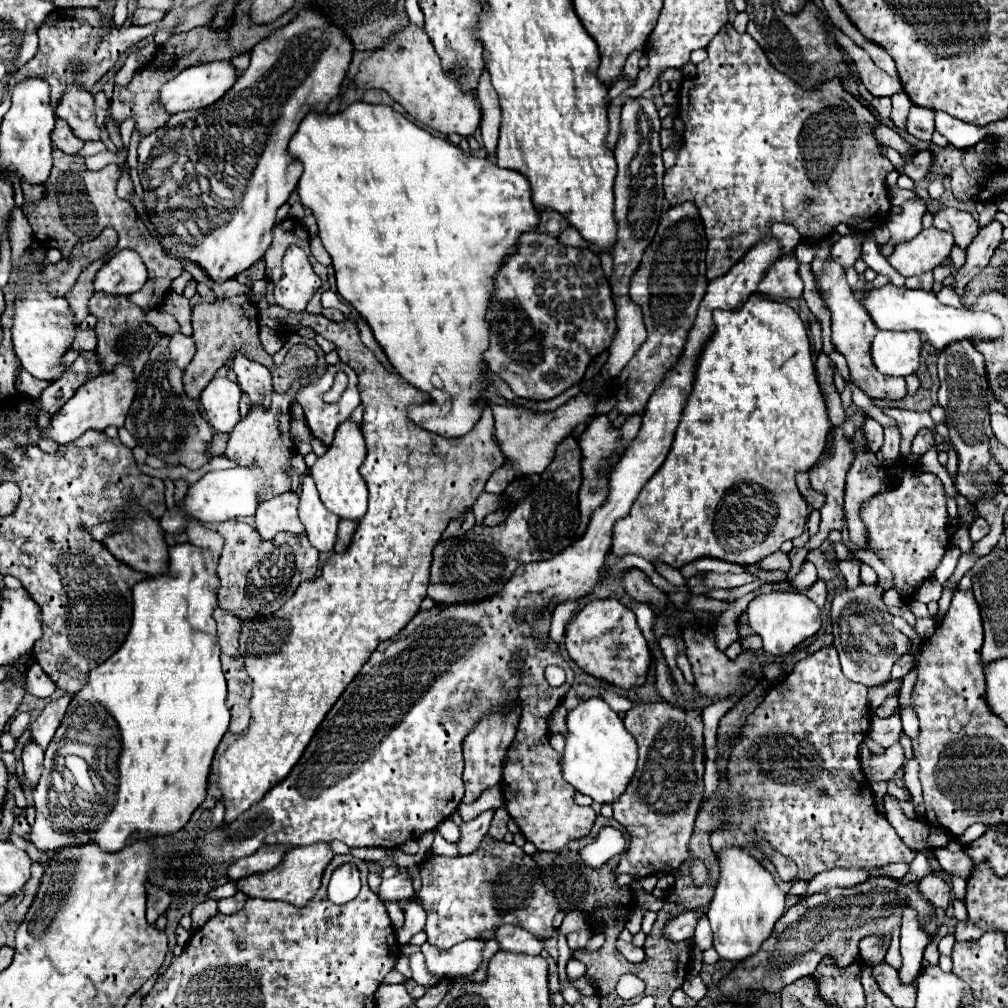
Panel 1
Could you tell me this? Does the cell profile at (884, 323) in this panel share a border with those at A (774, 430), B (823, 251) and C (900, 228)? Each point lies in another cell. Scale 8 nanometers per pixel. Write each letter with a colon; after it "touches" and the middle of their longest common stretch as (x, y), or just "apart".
A: apart
B: touches (868, 313)
C: apart

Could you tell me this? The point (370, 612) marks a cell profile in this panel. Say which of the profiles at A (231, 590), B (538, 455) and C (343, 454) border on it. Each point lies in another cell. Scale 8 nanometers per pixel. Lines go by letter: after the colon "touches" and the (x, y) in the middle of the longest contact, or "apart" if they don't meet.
A: touches (282, 604)
B: touches (495, 431)
C: touches (360, 472)

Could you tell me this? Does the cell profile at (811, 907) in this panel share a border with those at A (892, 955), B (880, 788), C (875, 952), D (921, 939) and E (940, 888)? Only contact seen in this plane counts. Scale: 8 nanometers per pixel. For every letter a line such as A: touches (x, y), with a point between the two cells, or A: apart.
A: touches (892, 933)
B: apart
C: touches (866, 938)
D: touches (915, 917)
E: touches (925, 896)

